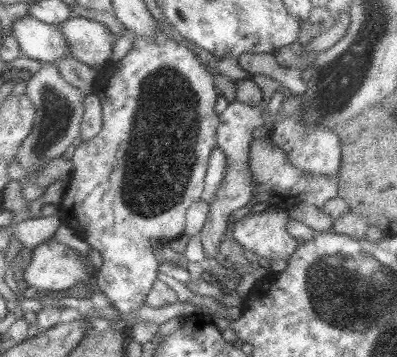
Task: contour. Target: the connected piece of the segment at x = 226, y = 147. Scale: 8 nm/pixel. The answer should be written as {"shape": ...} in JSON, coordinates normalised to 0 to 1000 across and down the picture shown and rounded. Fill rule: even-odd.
{"shape":[[[592,280],[582,283],[569,303],[549,319],[549,350],[542,367],[544,412],[562,426],[569,443],[569,485],[554,510],[554,524],[542,538],[537,563],[524,574],[521,605],[511,633],[496,655],[514,723],[542,723],[549,689],[572,644],[572,605],[587,588],[602,588],[632,571],[635,499],[622,465],[622,429],[632,398],[632,370],[647,353],[662,350],[670,325],[673,289],[662,280],[645,294],[620,294]]]}

